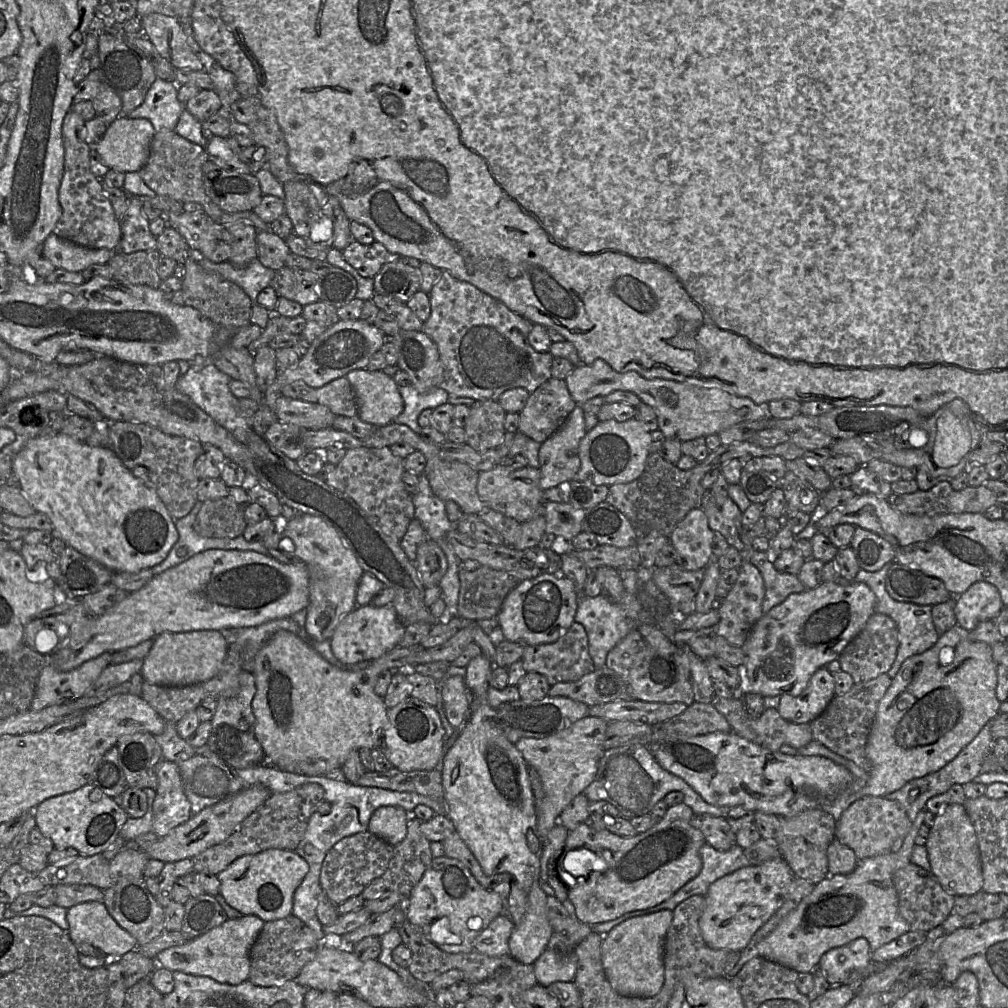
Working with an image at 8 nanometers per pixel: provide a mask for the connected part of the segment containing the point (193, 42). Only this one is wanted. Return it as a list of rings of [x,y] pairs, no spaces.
[[[191,16],[182,19],[180,25],[187,37],[188,45],[203,64],[203,70],[212,78],[214,91],[218,93],[223,102],[223,110],[230,117],[230,105],[242,97],[236,89],[234,74],[220,66],[212,56],[201,48],[194,36]]]

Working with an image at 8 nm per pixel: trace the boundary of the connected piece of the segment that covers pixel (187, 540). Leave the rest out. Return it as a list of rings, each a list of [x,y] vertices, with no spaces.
[[[197,501],[186,516],[175,520],[175,527],[179,535],[178,540],[167,557],[151,568],[154,575],[158,575],[186,561],[195,554],[209,549],[252,550],[264,555],[269,554],[261,541],[249,542],[242,535],[236,538],[207,538],[198,535],[193,529],[193,525],[202,504],[203,502]]]

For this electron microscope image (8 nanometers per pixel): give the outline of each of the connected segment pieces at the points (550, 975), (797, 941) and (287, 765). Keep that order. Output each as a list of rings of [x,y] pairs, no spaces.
[[[546,949],[533,964],[537,982],[548,987],[555,982],[573,982],[577,973],[577,957],[574,951],[568,954],[558,953],[551,949]]]
[[[921,810],[904,836],[899,850],[858,860],[856,869],[847,875],[826,877],[816,884],[799,905],[757,944],[758,955],[798,973],[812,972],[829,950],[865,938],[872,952],[899,938],[911,929],[898,909],[898,895],[893,885],[896,870],[911,863],[915,839],[924,824],[927,810]]]
[[[286,630],[276,632],[255,655],[253,670],[256,685],[252,701],[255,735],[262,746],[264,761],[294,773],[294,768],[301,762],[325,760],[338,762],[342,766],[351,751],[378,748],[388,721],[384,699],[374,691],[378,675],[384,670],[408,669],[415,665],[415,657],[415,648],[396,646],[364,670],[345,671],[333,666],[297,635]]]

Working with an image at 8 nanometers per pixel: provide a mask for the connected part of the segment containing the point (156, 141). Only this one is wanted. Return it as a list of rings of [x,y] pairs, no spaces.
[[[175,130],[161,131],[154,135],[150,155],[146,165],[141,169],[141,176],[146,185],[159,196],[166,196],[181,203],[197,202],[201,204],[204,212],[215,223],[230,225],[236,222],[247,222],[258,231],[269,230],[269,225],[262,221],[253,210],[229,213],[223,211],[211,200],[203,183],[202,166],[206,161],[208,161],[208,155],[204,147],[182,137]]]

